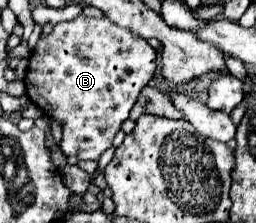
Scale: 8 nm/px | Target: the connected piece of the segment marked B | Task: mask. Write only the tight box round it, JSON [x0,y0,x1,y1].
[25,16,157,160]

